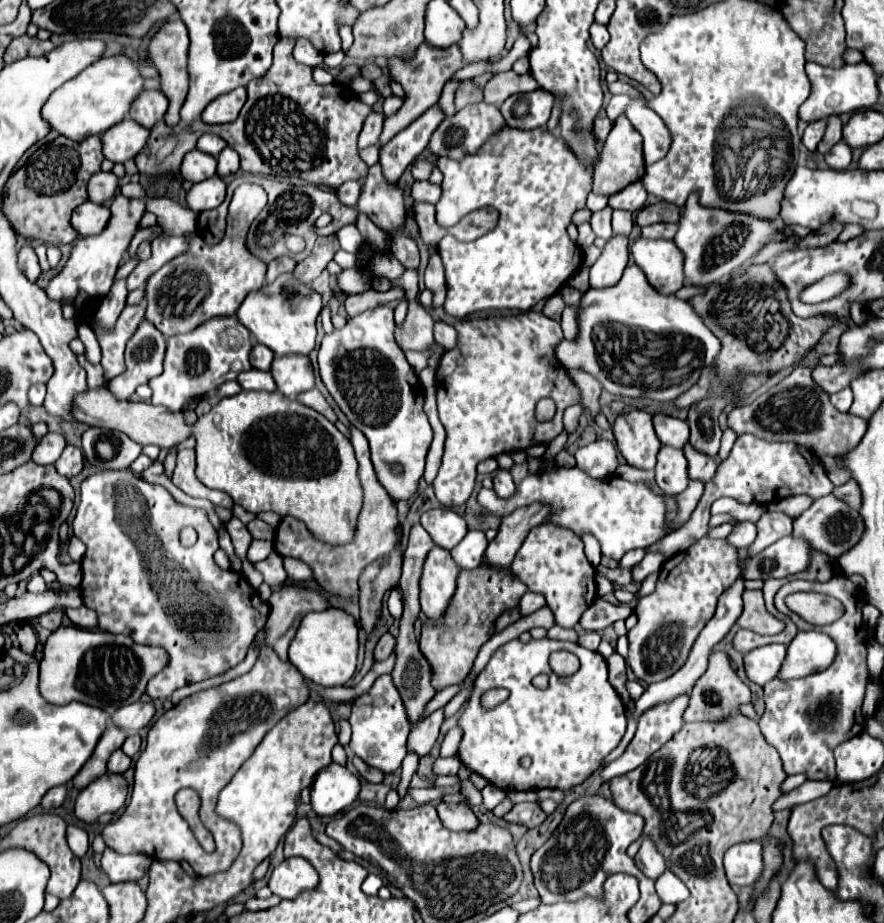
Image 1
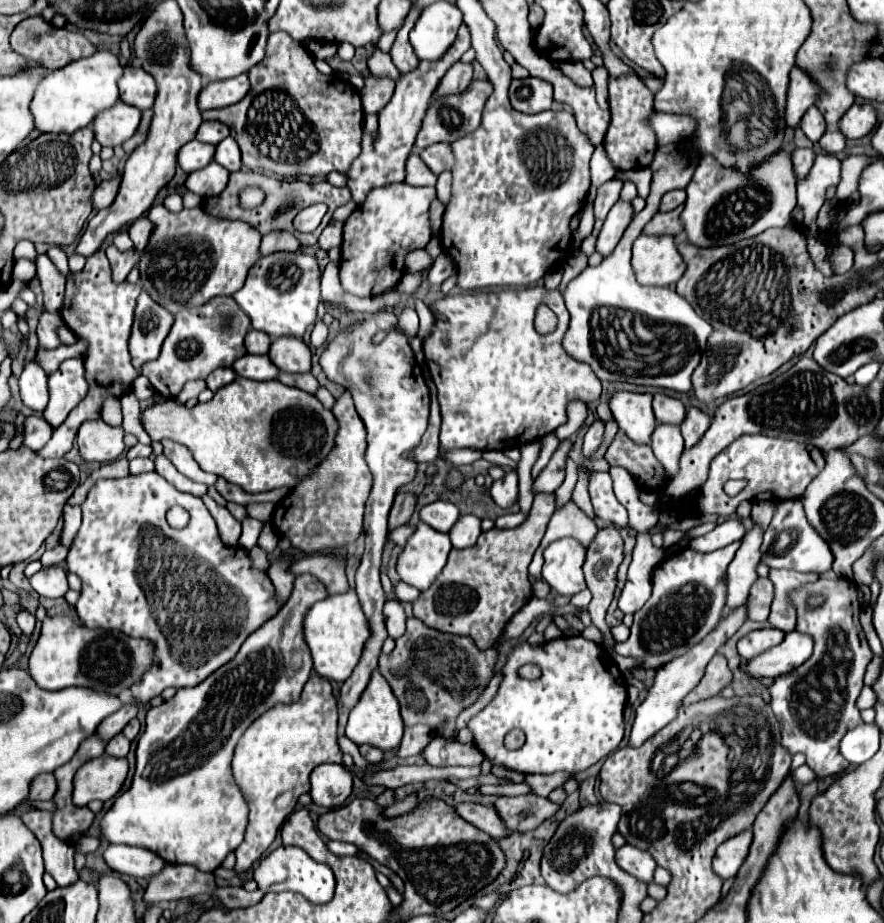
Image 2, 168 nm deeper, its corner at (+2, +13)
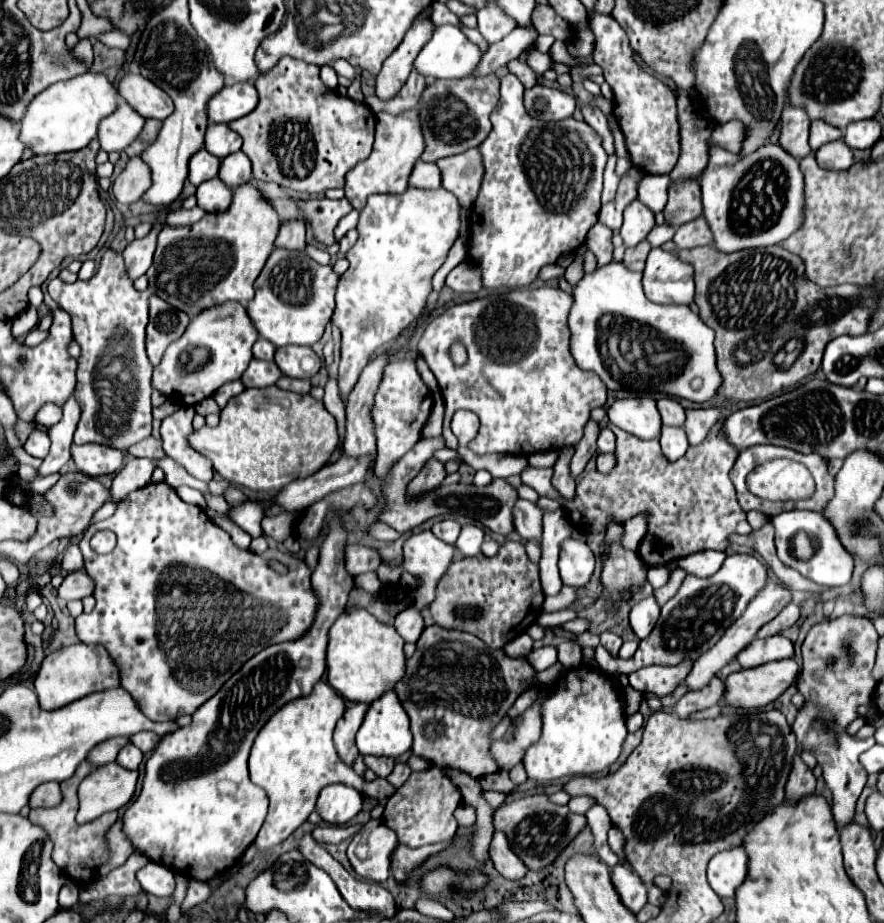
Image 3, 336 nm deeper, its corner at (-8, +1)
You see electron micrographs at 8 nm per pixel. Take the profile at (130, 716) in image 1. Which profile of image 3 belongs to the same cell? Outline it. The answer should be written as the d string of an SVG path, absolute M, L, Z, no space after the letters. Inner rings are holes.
M115 737L115 739L107 739L107 741L103 741L103 743L95 745L95 747L89 751L87 761L89 761L93 767L111 763L111 761L115 761L119 749L121 749L127 741L129 741L129 739L125 739L125 737Z

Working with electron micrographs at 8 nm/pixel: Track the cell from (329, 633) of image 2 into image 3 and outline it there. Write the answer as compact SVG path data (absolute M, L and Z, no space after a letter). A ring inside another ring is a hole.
M365 609L343 611L343 615L339 615L339 619L333 623L333 627L329 631L329 647L327 647L329 685L351 703L371 703L371 701L379 699L383 693L393 691L395 683L399 683L399 679L403 679L405 661L407 661L403 645L405 645L405 641L401 639L401 635L395 631L395 627L391 623L381 623Z

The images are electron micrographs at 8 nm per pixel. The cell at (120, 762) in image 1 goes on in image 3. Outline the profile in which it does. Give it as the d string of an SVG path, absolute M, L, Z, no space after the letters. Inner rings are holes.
M127 743L117 755L117 763L125 769L137 769L141 761L143 761L143 753L133 743Z

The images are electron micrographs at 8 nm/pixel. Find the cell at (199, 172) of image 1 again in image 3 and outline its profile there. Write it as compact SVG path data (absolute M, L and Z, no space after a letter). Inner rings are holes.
M207 149L197 151L189 161L189 181L197 187L203 181L217 177L219 165L221 165L221 161L215 155L211 155Z

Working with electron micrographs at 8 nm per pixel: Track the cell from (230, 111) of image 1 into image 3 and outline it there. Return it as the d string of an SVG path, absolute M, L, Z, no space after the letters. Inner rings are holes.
M251 81L233 83L223 87L207 105L209 119L213 123L231 123L245 117L257 107L257 91Z

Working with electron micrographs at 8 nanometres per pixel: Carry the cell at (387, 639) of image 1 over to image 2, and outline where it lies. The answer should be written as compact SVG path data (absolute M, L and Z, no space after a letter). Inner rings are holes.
M395 599L387 601L383 615L385 615L385 625L387 625L387 631L389 631L389 637L399 639L405 633L405 619L407 619L399 601L395 601Z

